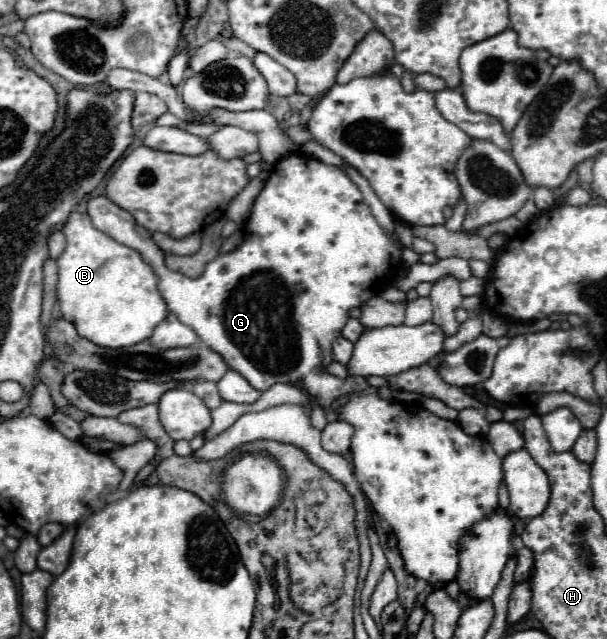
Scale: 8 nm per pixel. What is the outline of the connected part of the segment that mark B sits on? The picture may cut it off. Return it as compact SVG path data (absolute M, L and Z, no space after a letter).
M72 212L64 230L66 250L58 262L58 304L78 334L102 348L144 342L166 318L168 306L158 292L158 276L142 256L92 226L88 214Z

